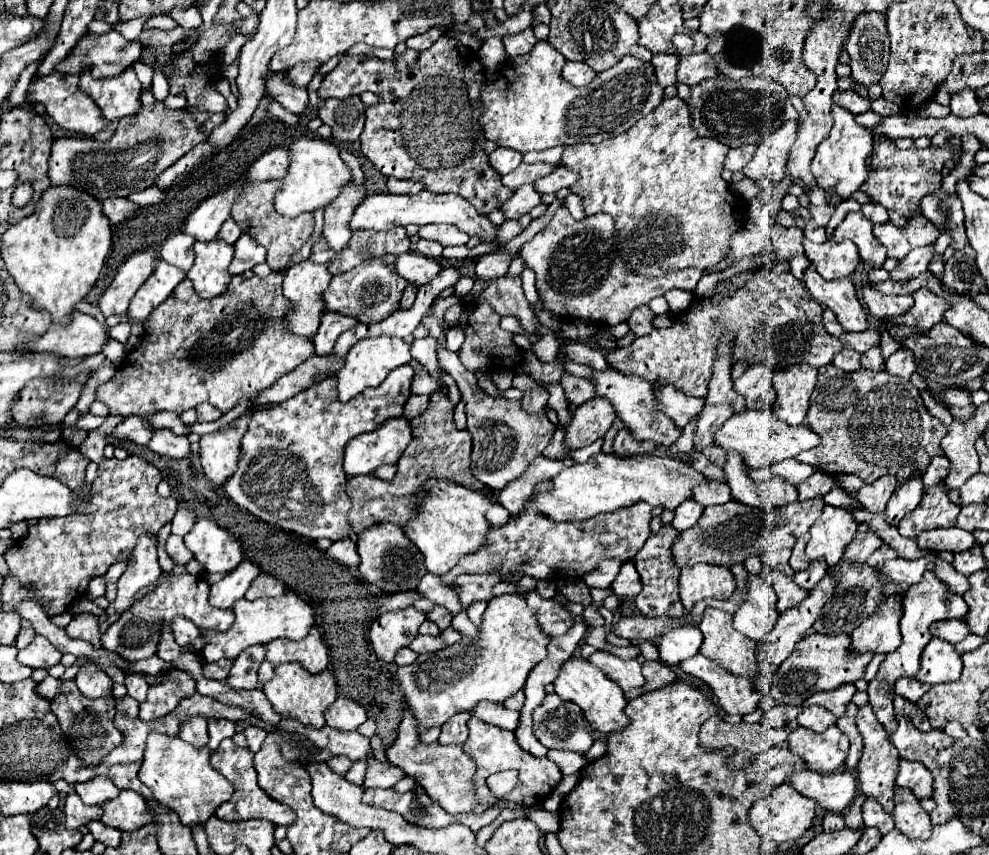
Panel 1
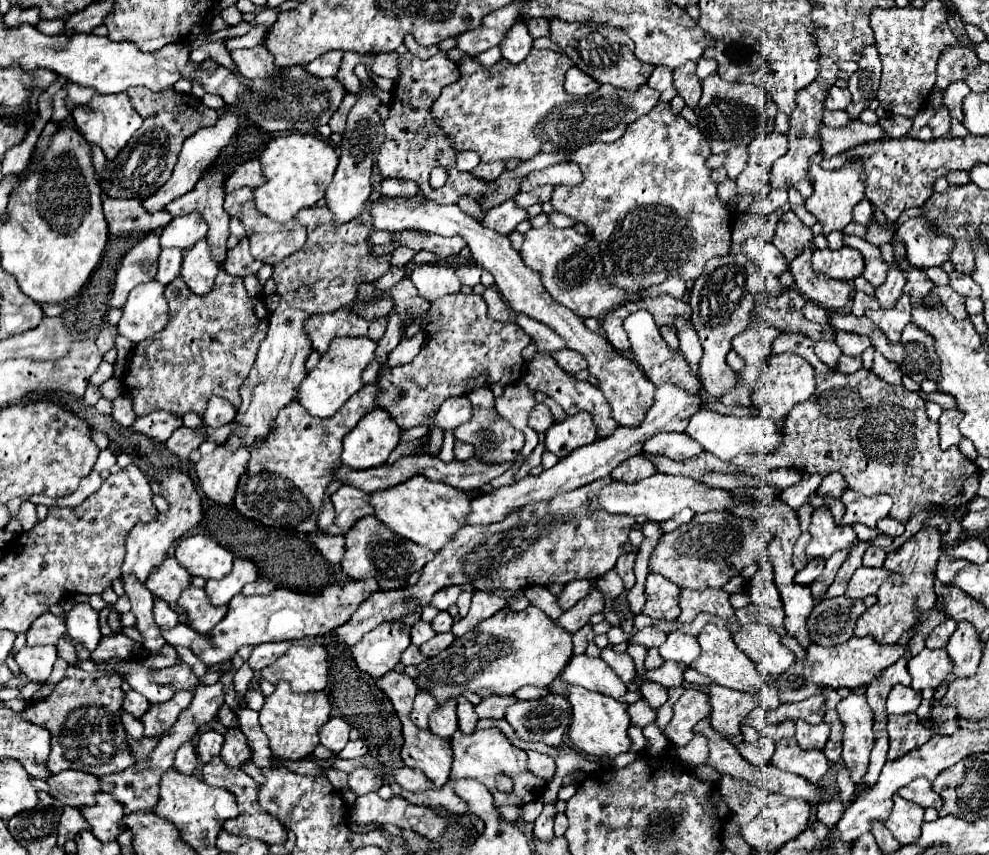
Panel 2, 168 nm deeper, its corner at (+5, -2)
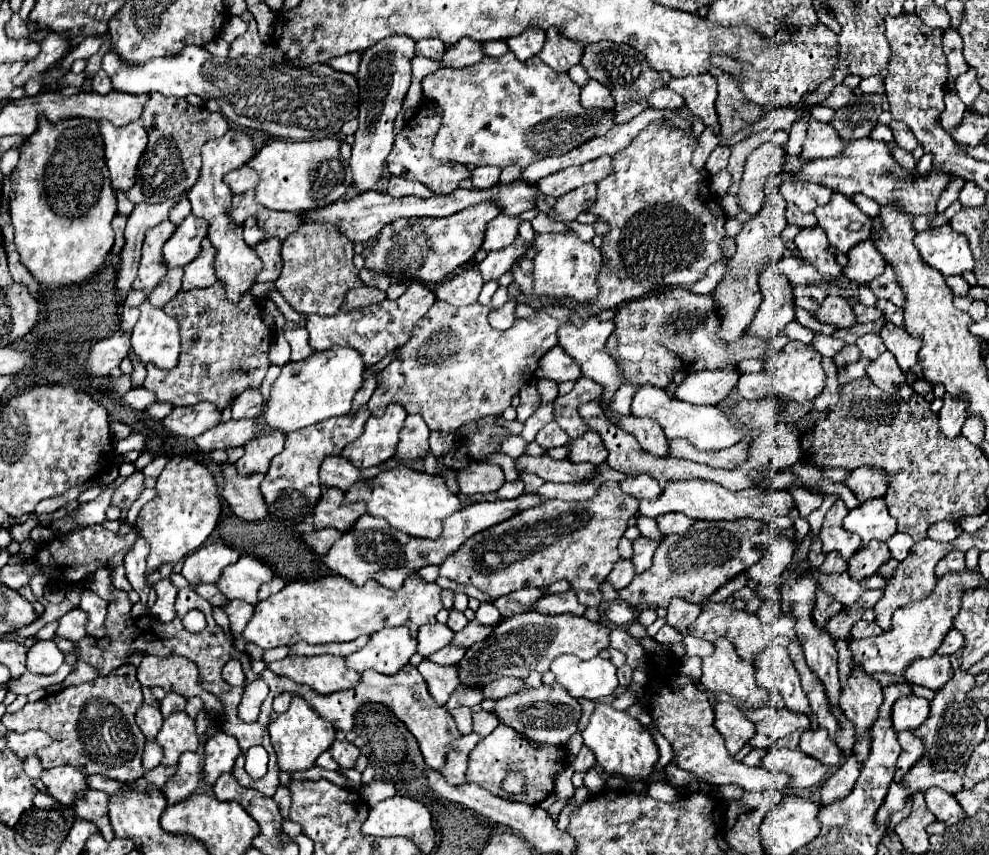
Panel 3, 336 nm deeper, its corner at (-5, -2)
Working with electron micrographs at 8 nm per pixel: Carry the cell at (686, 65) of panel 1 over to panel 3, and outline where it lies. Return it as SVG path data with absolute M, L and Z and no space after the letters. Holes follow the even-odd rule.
M704 73L702 77L682 77L682 79L674 77L668 83L668 89L684 97L688 111L698 115L704 127L710 127L714 133L720 133L720 123L714 111L716 79L710 73Z

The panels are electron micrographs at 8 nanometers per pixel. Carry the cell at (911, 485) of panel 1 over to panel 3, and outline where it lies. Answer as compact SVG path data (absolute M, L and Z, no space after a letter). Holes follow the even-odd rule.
M896 533L896 535L888 541L888 549L890 549L890 553L892 553L892 557L894 557L896 561L904 561L906 555L910 553L912 545L914 545L912 537L906 537L904 533Z

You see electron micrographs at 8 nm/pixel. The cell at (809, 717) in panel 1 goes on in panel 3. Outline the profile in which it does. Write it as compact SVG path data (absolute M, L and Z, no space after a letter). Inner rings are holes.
M822 727L818 731L804 731L802 739L800 739L800 749L806 755L818 759L828 769L832 769L832 767L836 767L840 763L838 747L832 743L826 729L822 729Z

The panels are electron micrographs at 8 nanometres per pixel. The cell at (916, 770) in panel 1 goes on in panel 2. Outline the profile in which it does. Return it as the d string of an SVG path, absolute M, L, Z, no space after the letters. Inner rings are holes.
M918 777L914 781L910 781L908 785L904 785L900 791L898 791L900 797L912 801L912 803L918 803L922 807L934 807L934 809L940 809L942 801L940 801L940 795L932 789L932 783L924 777Z

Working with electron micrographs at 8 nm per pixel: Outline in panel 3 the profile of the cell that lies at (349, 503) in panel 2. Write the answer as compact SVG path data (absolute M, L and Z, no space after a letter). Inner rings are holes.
M324 493L314 507L312 513L312 527L314 529L324 529L324 527L334 527L338 531L346 531L354 525L354 521L366 513L366 505L354 503L354 505L338 505L330 503Z

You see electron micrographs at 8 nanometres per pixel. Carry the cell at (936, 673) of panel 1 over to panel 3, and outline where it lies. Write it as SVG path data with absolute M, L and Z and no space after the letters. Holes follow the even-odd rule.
M932 655L928 659L914 659L912 665L904 671L904 677L910 683L928 687L932 691L942 689L942 685L952 677L950 657Z

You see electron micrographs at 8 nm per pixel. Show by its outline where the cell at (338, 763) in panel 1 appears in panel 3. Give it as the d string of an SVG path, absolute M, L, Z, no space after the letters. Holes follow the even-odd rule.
M498 725L488 737L478 741L476 747L472 749L472 753L468 757L466 779L470 783L476 783L476 785L484 787L486 791L502 797L502 799L508 799L508 791L502 789L502 781L508 775L508 771L516 769L516 771L524 773L526 783L524 783L524 791L518 795L512 795L512 799L522 801L522 803L540 803L554 791L554 775L564 765L568 765L568 749L564 745L560 745L560 747L536 745L534 741L516 733L514 729L510 729L506 725Z

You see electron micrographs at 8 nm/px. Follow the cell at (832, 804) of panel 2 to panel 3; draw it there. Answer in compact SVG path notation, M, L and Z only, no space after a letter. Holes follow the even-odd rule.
M850 755L822 785L822 791L820 791L822 793L822 805L834 803L836 799L846 797L852 791L854 781L858 779L858 773L860 773L858 759L856 759L856 755Z

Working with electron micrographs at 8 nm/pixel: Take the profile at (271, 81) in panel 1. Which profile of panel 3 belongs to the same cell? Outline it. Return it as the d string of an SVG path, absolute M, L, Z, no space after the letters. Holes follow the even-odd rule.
M250 19L250 21L248 21L248 29L246 29L240 37L236 37L236 39L232 41L228 55L234 57L234 59L240 57L240 55L258 57L258 55L262 55L262 49L264 49L264 43L262 43L262 39L260 39L260 35L258 35L256 21Z

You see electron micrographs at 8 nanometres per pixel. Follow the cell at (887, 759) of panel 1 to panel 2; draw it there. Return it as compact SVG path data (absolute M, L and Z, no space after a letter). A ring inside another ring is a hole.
M850 693L838 705L840 719L844 719L844 737L842 737L842 759L850 771L850 777L856 785L862 785L864 773L868 771L870 751L874 745L872 731L872 709L866 703L864 695Z

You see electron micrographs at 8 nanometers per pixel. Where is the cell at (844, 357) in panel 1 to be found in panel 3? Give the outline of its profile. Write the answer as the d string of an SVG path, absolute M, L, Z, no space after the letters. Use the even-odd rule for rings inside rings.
M816 333L812 339L812 347L824 355L824 357L834 357L834 353L838 353L844 347L842 339L836 339L832 335L824 335L824 333Z

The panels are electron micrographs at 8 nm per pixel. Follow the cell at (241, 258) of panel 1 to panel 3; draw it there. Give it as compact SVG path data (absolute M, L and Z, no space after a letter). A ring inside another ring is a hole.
M272 237L268 241L262 241L254 247L256 255L262 259L264 269L258 275L260 283L274 283L280 273L282 273L282 257L280 257L280 249L282 249L282 241L278 241L278 237Z

